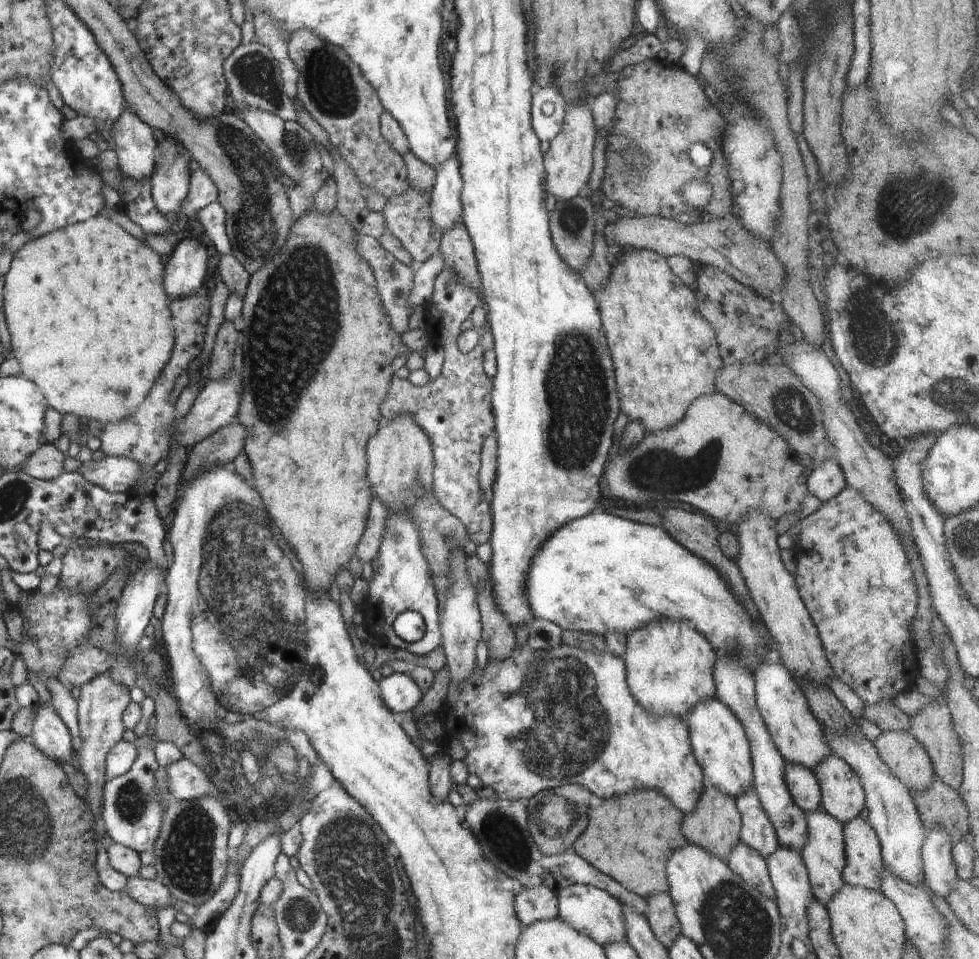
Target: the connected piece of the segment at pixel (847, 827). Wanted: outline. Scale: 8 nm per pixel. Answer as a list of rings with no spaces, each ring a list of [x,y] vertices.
[[[860,817],[843,824],[846,866],[842,878],[850,886],[880,891],[884,864],[880,841],[868,821]]]

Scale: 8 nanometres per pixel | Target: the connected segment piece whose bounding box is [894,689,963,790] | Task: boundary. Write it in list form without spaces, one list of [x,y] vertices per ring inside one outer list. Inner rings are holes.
[[[914,689],[900,693],[894,703],[910,717],[908,732],[914,735],[914,740],[924,744],[935,776],[946,786],[958,790],[963,781],[962,743],[954,730],[954,718],[950,714],[950,708],[943,705],[937,697],[924,696]]]

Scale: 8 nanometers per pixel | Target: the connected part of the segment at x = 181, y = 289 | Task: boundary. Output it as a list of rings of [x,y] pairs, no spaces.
[[[184,238],[175,247],[164,266],[164,292],[169,300],[201,292],[212,252],[196,238]]]

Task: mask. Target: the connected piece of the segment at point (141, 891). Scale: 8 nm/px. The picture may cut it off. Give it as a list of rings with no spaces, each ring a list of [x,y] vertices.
[[[138,875],[128,877],[125,892],[134,900],[140,902],[142,906],[152,908],[154,911],[172,907],[172,902],[175,900],[168,888],[158,878],[146,880]]]

